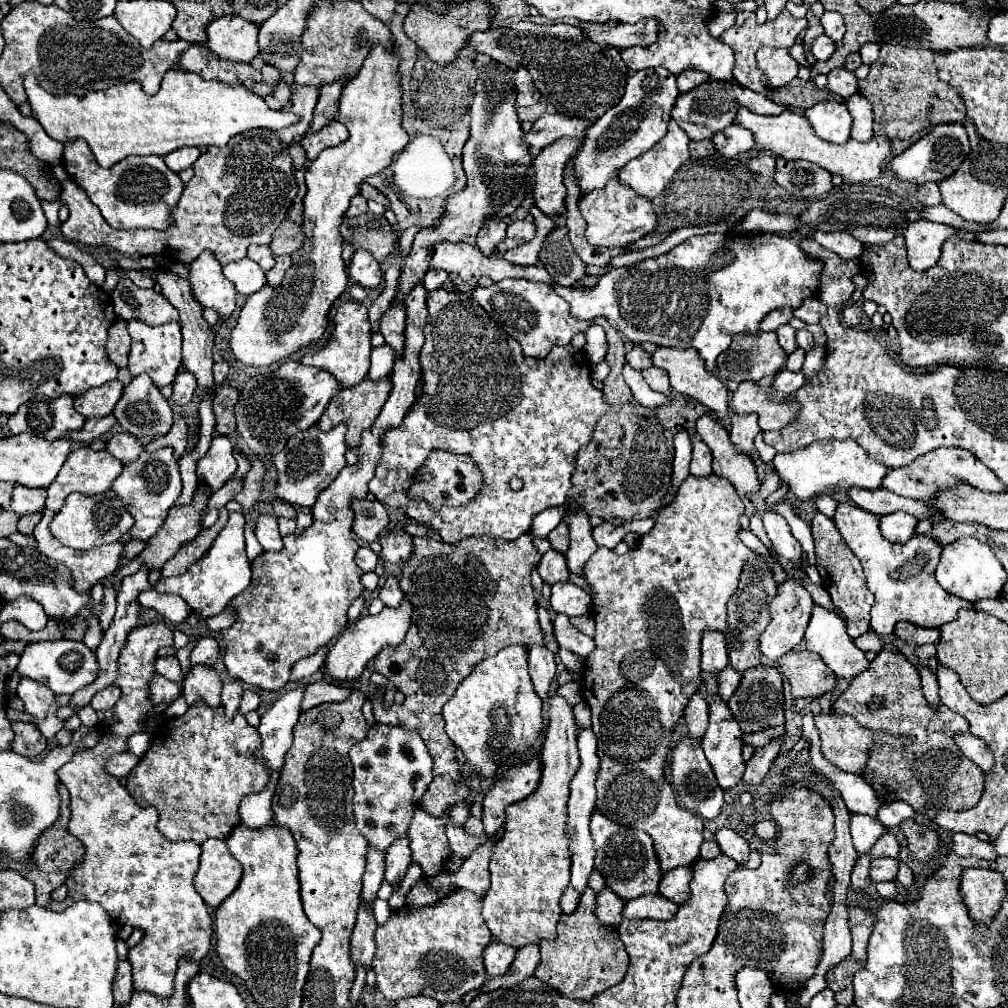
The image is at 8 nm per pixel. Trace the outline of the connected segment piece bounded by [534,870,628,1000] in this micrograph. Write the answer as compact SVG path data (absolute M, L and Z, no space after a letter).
M594 870L590 874L588 886L592 890L586 888L586 892L580 898L578 908L568 916L560 916L558 936L554 940L540 942L542 962L538 964L538 968L534 972L536 978L548 982L560 994L564 994L568 998L580 998L580 1000L588 1000L594 994L600 994L602 990L606 990L608 986L618 984L628 970L628 954L626 954L616 930L602 924L594 914L596 892L602 892L606 888L604 878L600 876L598 870Z

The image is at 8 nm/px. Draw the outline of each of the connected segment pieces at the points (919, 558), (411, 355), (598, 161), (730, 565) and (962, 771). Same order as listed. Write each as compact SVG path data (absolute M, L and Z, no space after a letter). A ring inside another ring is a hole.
M838 503L834 522L848 542L854 556L862 562L862 570L870 592L874 592L876 602L870 611L871 629L878 634L892 634L894 624L900 620L918 624L922 628L938 628L952 622L962 608L972 608L954 594L948 594L934 578L934 570L942 552L942 546L930 536L914 534L906 544L892 544L882 538L878 530L878 516L870 514L850 503Z
M416 284L414 290L406 296L404 308L406 308L406 352L402 360L396 360L394 370L392 370L392 392L388 396L388 402L384 404L380 416L376 418L374 426L362 434L362 444L358 448L358 462L354 466L344 466L340 474L334 478L334 482L320 492L316 504L312 506L314 514L314 524L300 532L300 534L290 534L284 536L284 548L282 552L262 552L254 562L252 562L252 584L238 594L230 604L236 608L238 622L232 624L232 628L222 630L222 640L224 640L224 666L232 678L240 678L242 682L248 682L256 688L262 690L280 690L288 684L290 680L290 670L292 666L318 652L318 648L330 644L344 628L346 628L346 612L350 604L360 596L364 590L360 584L360 576L364 574L356 562L354 554L358 550L358 542L352 534L352 510L350 510L350 500L352 498L366 498L368 494L368 482L374 476L374 466L378 464L378 458L382 454L382 434L386 430L392 430L394 426L400 426L402 418L410 410L416 398L416 386L420 378L420 362L418 362L418 352L424 342L424 326L426 326L426 290L422 284Z
M646 68L628 78L622 100L602 118L592 122L590 130L586 130L584 144L574 156L574 178L582 194L606 186L612 174L616 174L632 158L650 150L666 134L670 112L678 94L676 76L664 68Z
M716 474L710 476L688 476L682 484L680 490L674 498L674 502L666 508L662 508L656 516L656 524L654 528L644 534L640 538L640 542L636 544L636 548L632 552L626 552L624 556L616 556L612 550L608 548L598 548L592 558L586 562L586 580L588 584L594 588L594 606L592 606L592 616L596 620L596 650L590 652L584 674L581 681L581 693L588 702L588 706L592 708L592 728L598 736L598 756L600 756L600 772L598 772L598 780L596 780L596 790L598 790L598 798L596 798L596 808L610 818L616 824L626 824L638 830L644 830L646 834L652 836L654 840L654 848L660 860L660 870L668 872L676 866L688 866L698 858L700 852L700 844L702 844L702 818L678 808L674 792L664 776L664 766L668 760L668 754L672 752L672 736L674 736L674 726L678 724L678 720L684 716L684 708L688 706L692 694L698 690L698 686L702 684L702 670L700 670L700 640L702 634L706 630L718 630L724 632L728 622L726 622L726 602L730 600L730 596L734 594L734 590L738 588L738 580L740 580L740 572L744 568L744 564L752 562L752 550L748 546L744 546L744 542L738 538L740 534L740 516L744 514L744 502L742 498L736 494L734 486L728 480L722 480Z
M882 650L864 670L854 678L846 692L832 704L834 716L852 716L858 724L886 732L890 736L908 738L910 742L902 748L874 748L868 754L862 778L874 788L882 802L904 800L918 814L934 820L938 810L968 810L980 802L984 790L984 772L974 766L972 760L962 756L958 746L952 742L952 734L966 732L968 722L952 710L934 712L920 684L918 668L900 652ZM874 698L882 700L878 710L870 710Z

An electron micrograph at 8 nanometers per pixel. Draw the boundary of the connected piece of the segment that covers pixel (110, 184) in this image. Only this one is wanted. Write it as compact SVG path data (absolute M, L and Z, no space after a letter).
M66 142L62 164L68 176L86 190L88 198L98 206L104 220L118 230L156 228L164 230L170 224L170 208L178 204L184 190L182 180L172 172L160 156L128 156L112 168L102 168L94 160L86 142Z

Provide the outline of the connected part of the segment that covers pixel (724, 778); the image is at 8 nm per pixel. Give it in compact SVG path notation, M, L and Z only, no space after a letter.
M708 700L710 724L702 738L702 750L722 790L734 788L746 770L742 758L742 730L732 718L726 702Z

